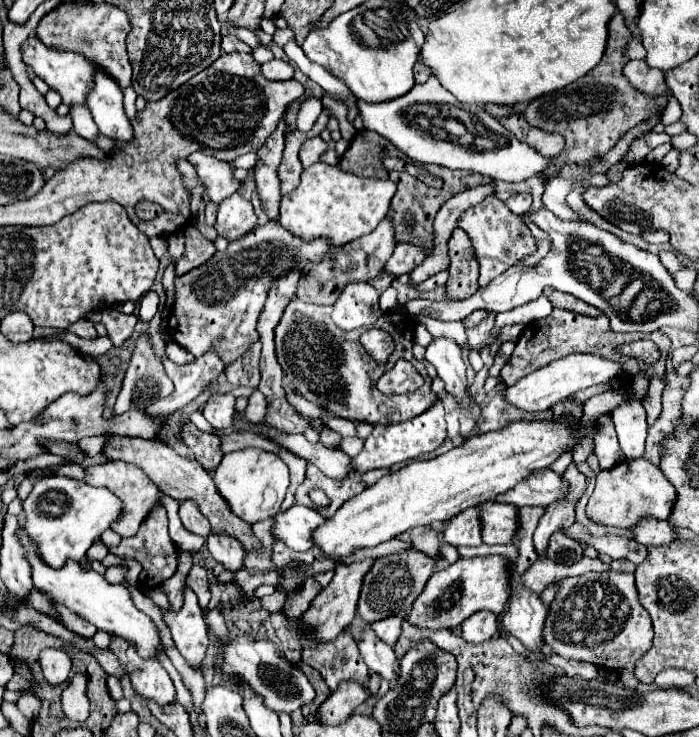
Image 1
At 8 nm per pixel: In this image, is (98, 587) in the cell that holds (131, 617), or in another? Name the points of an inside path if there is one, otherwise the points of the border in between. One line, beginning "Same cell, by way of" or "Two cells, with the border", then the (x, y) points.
Same cell, by way of (110, 607)

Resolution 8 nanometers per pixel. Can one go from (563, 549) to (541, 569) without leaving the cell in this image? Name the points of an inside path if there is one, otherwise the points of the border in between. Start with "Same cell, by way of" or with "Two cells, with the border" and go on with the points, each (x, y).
Two cells, with the border (547, 557), (550, 560), (557, 562), (558, 564), (564, 564), (564, 566), (571, 566), (572, 564), (577, 564), (585, 556)

